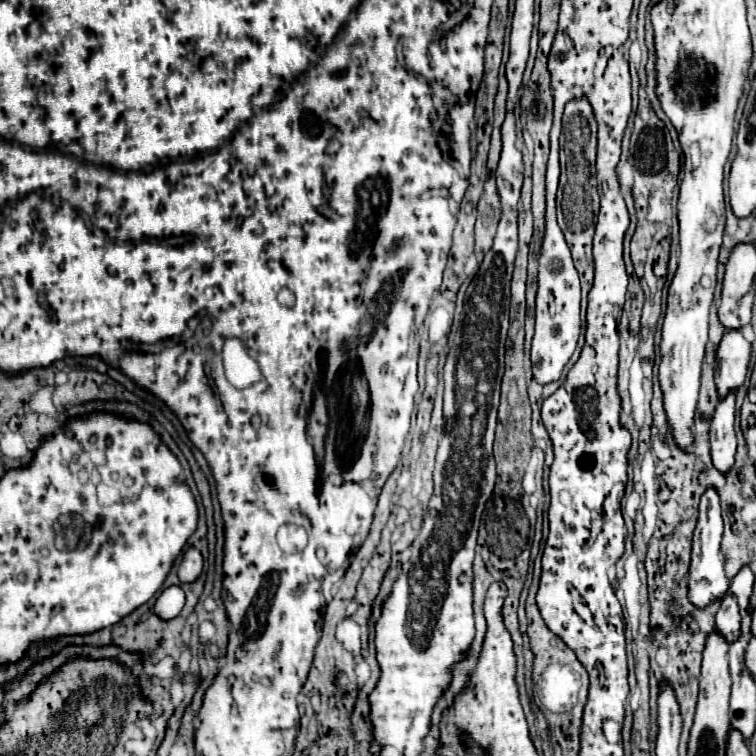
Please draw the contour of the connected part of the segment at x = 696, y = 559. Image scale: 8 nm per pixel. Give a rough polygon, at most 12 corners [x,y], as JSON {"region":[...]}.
{"region":[[718,494],[700,500],[688,600],[706,608],[730,586]]}

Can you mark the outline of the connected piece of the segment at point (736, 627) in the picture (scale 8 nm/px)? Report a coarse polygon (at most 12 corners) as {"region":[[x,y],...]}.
{"region":[[724,596],[716,612],[716,632],[730,644],[738,640],[740,608]]}

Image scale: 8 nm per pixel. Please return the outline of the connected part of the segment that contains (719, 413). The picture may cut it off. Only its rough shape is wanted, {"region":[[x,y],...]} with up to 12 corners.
{"region":[[734,398],[718,402],[710,456],[720,474],[734,466]]}

